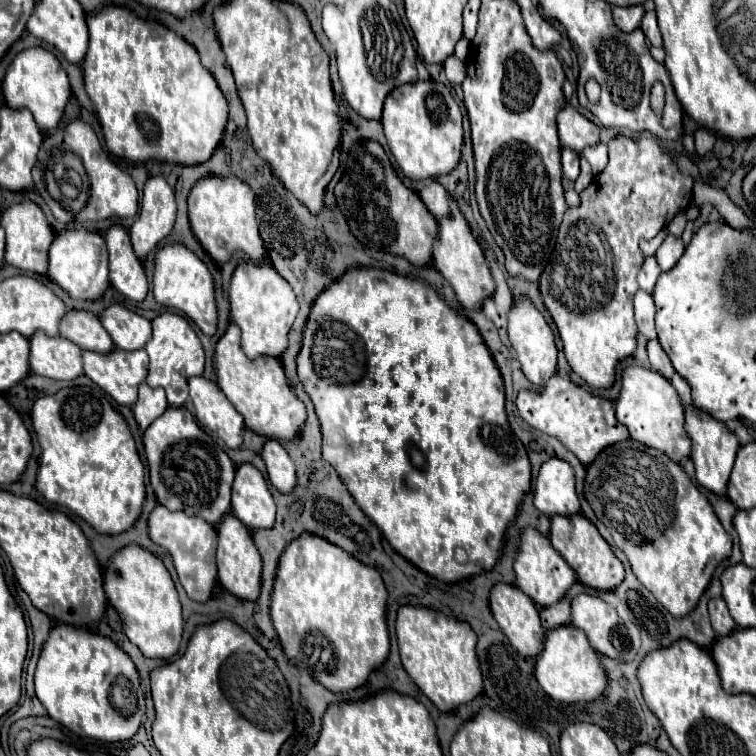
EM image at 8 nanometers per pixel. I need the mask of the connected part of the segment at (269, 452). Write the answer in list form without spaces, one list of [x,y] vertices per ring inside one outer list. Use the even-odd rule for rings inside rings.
[[[269,439],[261,449],[261,457],[265,461],[269,481],[281,493],[289,493],[295,487],[295,465],[287,451],[281,447],[281,443]]]

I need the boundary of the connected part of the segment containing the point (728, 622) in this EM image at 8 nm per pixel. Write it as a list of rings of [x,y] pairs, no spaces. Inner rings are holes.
[[[721,597],[709,601],[709,617],[711,617],[711,625],[713,625],[713,629],[715,629],[715,633],[719,637],[727,635],[727,633],[731,633],[735,629],[735,621],[729,615],[727,605],[725,605],[725,601]]]

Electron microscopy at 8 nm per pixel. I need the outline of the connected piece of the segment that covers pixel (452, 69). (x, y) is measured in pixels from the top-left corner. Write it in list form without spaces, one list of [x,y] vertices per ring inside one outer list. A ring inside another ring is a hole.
[[[451,55],[443,63],[443,69],[445,69],[445,75],[447,75],[449,83],[463,83],[463,77],[465,77],[465,63],[463,61],[459,61],[457,57]]]

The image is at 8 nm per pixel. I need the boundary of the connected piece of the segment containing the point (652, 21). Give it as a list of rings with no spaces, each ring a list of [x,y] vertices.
[[[647,11],[645,17],[643,17],[643,23],[641,23],[641,31],[645,33],[647,41],[653,45],[653,47],[663,47],[663,37],[659,33],[659,25],[657,25],[657,15],[655,11]]]

